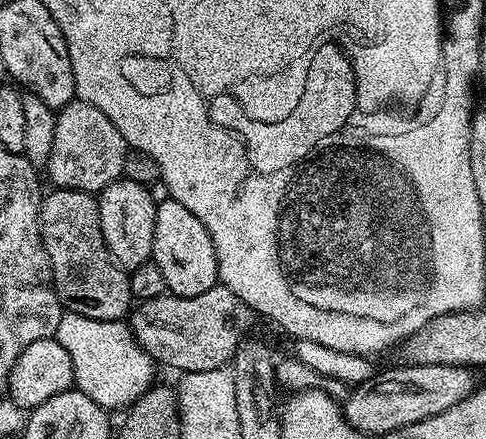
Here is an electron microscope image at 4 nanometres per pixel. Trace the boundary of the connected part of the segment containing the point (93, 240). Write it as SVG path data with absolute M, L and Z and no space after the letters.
M58 188L50 192L39 206L39 227L59 301L70 313L93 320L126 319L133 306L131 279L128 271L111 257L105 244L96 195L85 190Z

